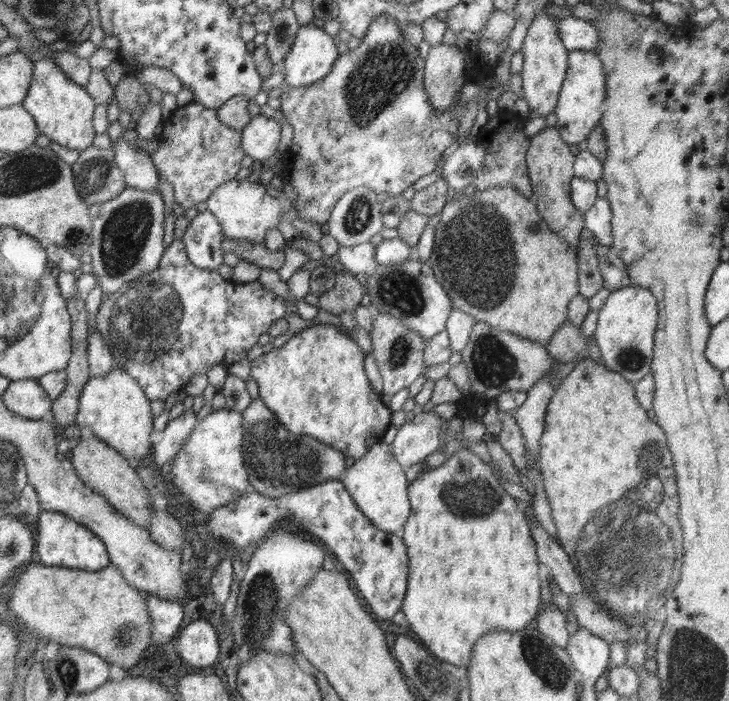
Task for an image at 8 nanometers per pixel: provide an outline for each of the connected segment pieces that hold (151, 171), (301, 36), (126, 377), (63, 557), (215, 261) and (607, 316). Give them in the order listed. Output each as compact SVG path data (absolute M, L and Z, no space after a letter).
M122 136L112 142L111 148L114 153L114 162L122 171L128 187L160 193L158 189L159 170L144 150L130 146Z
M314 23L300 25L280 70L290 87L305 87L324 80L338 58L334 37L323 27Z
M114 366L106 376L94 376L88 379L79 398L79 408L75 425L92 430L94 437L114 448L132 465L147 462L152 450L150 434L153 428L151 400L145 391L123 368Z
M42 511L39 514L34 539L39 562L48 566L99 571L111 563L105 545L91 530L59 512Z
M205 211L189 221L181 241L192 264L217 272L223 263L224 251L220 244L224 239L221 224L209 211Z
M631 284L611 291L599 310L597 327L592 335L592 340L598 343L603 365L631 382L650 373L657 320L657 298L647 288Z

